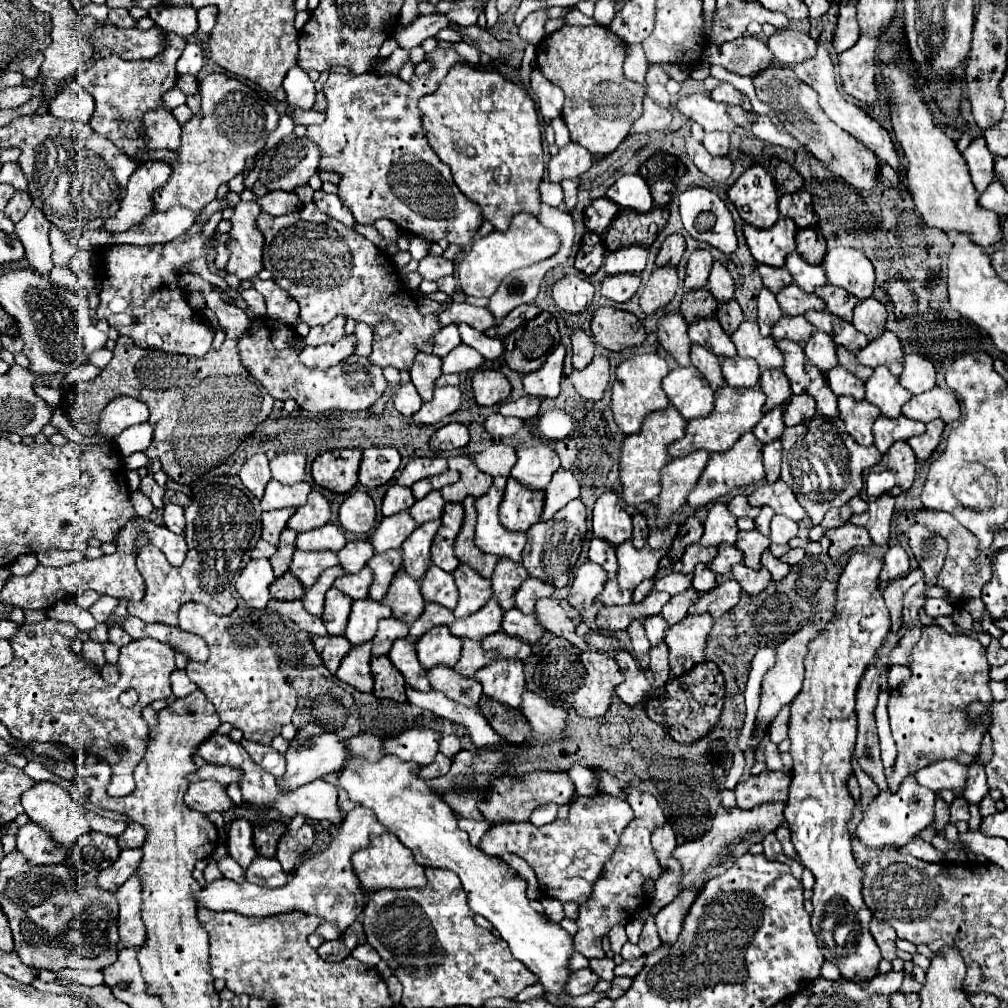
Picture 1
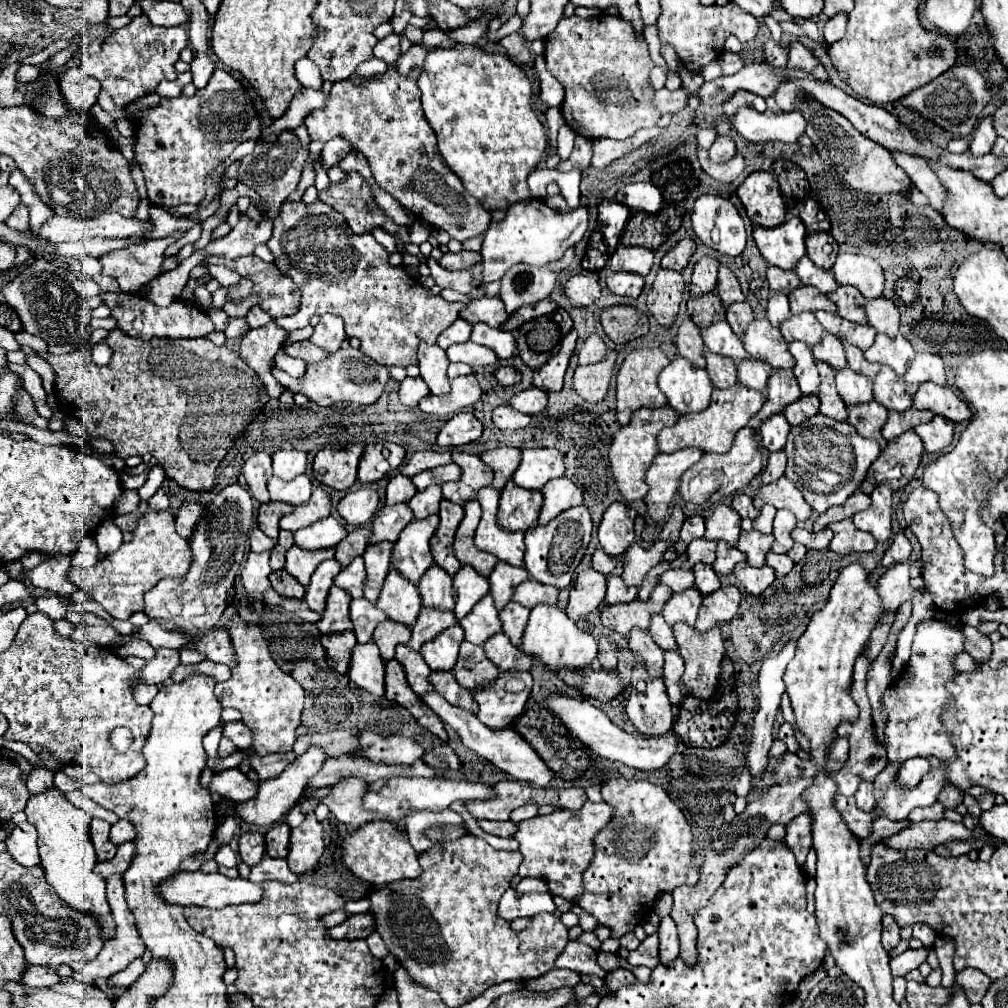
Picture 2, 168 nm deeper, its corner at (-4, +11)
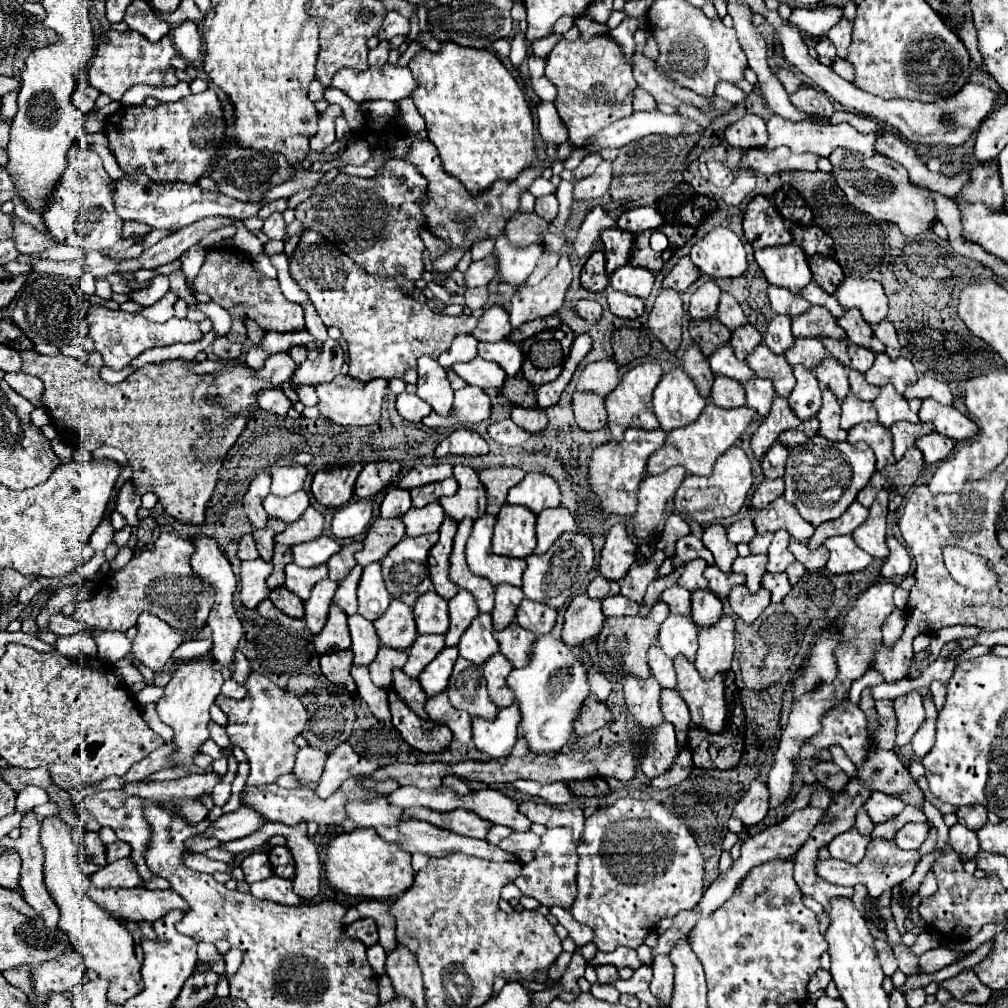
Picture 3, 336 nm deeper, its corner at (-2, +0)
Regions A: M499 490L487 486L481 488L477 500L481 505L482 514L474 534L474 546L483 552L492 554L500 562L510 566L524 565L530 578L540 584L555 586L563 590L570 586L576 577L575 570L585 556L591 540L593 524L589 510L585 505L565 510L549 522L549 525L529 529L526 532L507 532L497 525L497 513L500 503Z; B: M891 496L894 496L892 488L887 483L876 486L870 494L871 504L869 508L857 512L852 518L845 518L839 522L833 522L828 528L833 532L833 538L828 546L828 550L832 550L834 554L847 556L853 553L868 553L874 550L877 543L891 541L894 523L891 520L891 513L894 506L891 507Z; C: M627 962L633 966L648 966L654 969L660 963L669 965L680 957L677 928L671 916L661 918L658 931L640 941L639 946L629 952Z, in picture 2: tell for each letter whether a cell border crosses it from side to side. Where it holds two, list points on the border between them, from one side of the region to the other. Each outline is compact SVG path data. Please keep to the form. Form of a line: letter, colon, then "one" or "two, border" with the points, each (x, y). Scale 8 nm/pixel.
A: two, border (524, 533), (525, 549), (524, 564)
B: two, border (852, 518), (857, 528), (868, 531), (878, 542)
C: two, border (658, 931), (658, 960), (660, 962)

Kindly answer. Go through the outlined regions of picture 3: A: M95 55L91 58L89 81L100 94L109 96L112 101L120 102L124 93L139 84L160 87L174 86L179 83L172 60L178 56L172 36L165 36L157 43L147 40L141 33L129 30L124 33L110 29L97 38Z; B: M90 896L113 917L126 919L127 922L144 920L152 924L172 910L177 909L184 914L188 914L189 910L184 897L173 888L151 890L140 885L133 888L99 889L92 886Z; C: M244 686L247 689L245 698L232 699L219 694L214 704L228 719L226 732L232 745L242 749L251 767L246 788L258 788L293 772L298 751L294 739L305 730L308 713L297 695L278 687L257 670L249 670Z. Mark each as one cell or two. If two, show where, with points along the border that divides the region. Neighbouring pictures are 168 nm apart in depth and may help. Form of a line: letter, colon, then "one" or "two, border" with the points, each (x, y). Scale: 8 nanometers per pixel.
A: one
B: one
C: one

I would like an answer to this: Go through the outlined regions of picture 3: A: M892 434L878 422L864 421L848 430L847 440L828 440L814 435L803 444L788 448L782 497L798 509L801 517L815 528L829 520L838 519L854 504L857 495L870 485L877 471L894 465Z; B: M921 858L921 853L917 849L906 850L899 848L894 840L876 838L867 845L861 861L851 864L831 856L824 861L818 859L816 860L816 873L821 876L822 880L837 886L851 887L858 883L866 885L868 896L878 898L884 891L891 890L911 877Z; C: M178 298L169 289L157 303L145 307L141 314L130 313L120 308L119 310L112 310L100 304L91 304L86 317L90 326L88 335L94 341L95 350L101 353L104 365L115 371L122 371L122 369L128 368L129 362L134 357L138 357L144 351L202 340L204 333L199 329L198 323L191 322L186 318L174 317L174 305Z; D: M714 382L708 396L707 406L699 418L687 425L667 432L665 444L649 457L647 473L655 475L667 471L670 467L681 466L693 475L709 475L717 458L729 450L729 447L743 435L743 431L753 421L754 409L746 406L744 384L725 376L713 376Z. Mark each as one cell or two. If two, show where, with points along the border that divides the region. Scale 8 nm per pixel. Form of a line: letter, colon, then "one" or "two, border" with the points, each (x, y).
A: two, border (846, 440), (853, 445), (864, 443), (874, 454), (875, 468), (877, 470)
B: one
C: two, border (140, 314), (155, 322), (165, 322), (173, 317)
D: two, border (709, 400), (723, 408), (745, 406)

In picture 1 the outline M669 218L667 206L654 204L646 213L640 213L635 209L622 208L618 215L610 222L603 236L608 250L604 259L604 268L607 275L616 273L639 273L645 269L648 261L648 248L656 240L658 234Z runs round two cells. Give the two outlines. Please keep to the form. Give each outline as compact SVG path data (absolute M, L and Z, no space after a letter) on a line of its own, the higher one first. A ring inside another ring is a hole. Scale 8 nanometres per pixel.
M654 204L646 213L622 208L603 236L608 252L629 245L649 248L669 218L667 206Z
M629 245L606 252L604 268L607 275L616 273L639 273L645 269L648 261L648 248Z

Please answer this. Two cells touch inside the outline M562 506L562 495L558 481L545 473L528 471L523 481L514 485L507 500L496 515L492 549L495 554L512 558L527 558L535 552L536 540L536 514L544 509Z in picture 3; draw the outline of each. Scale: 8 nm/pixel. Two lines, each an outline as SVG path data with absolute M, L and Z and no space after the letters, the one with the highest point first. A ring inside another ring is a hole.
M528 471L523 481L511 488L506 502L539 514L544 509L562 506L562 495L555 478L545 473Z
M505 502L496 515L492 538L495 554L527 558L535 552L536 546L536 513L523 506Z

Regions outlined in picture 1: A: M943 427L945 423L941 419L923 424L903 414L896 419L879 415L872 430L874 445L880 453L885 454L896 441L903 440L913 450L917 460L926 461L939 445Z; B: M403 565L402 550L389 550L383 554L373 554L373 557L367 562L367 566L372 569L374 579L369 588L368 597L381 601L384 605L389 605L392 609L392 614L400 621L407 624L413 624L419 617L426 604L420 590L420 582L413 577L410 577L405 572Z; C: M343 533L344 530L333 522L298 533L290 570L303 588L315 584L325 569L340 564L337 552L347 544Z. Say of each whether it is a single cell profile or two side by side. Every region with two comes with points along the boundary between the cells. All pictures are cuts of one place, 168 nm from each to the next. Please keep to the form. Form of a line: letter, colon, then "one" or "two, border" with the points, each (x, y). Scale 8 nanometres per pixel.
A: two, border (926, 424), (923, 432), (905, 441)
B: two, border (402, 568), (392, 577), (381, 601)
C: two, border (296, 550), (327, 549), (336, 552)

